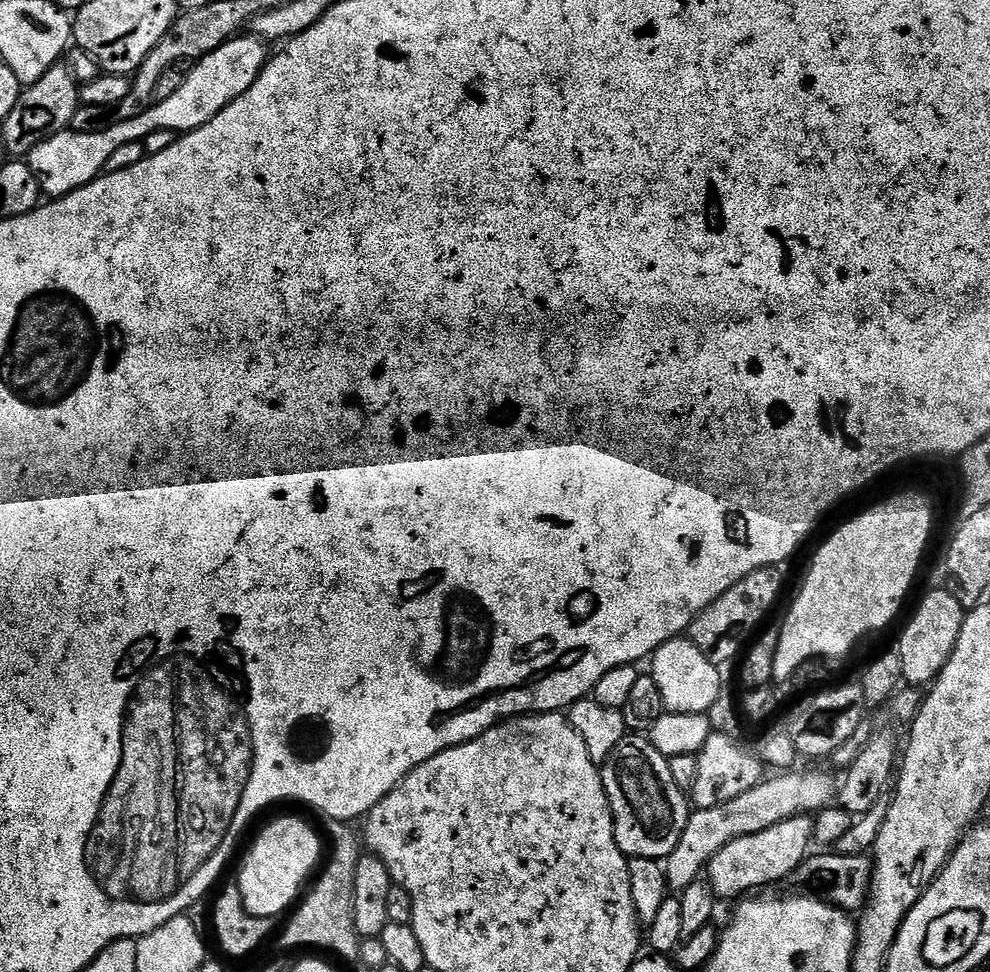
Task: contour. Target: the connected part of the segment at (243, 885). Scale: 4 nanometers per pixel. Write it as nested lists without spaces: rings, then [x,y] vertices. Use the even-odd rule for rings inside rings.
[[[284,816],[281,820],[266,825],[261,830],[260,837],[253,842],[252,849],[245,854],[244,865],[240,868],[238,883],[246,910],[255,916],[273,918],[279,917],[279,912],[287,913],[297,903],[305,887],[304,879],[312,871],[313,873],[317,871],[321,863],[319,860],[320,840],[306,821]],[[316,863],[318,863],[317,868]],[[300,887],[302,887],[301,892]]]

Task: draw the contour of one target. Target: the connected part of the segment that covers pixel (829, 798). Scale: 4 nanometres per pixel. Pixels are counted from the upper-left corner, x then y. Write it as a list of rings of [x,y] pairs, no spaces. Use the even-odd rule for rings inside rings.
[[[788,770],[773,775],[776,776],[773,780],[765,778],[758,786],[754,786],[754,790],[746,790],[746,794],[730,798],[730,802],[722,802],[722,806],[696,808],[688,817],[682,838],[678,838],[678,846],[674,846],[674,850],[663,861],[669,889],[679,894],[686,890],[686,886],[697,883],[706,865],[712,861],[714,854],[718,854],[718,850],[722,850],[722,846],[738,838],[758,834],[783,820],[815,814],[833,803],[838,792],[835,779],[832,781],[824,772],[796,771]]]

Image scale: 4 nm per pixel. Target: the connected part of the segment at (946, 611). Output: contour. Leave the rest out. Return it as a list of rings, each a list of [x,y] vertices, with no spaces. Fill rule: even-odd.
[[[947,590],[930,593],[917,606],[916,613],[913,614],[912,621],[905,626],[898,645],[904,678],[909,685],[928,686],[940,675],[958,642],[965,615],[966,610],[960,605],[958,598],[954,598]]]

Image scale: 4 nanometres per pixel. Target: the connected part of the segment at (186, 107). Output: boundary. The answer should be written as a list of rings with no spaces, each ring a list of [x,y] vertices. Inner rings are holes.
[[[241,34],[218,46],[218,50],[210,55],[195,61],[187,69],[182,86],[178,86],[170,98],[149,104],[146,111],[138,114],[138,118],[130,118],[130,122],[118,122],[118,126],[110,126],[110,130],[102,130],[98,134],[65,130],[46,138],[46,142],[38,142],[38,146],[28,152],[26,162],[30,170],[34,170],[34,178],[38,178],[41,193],[48,198],[69,196],[101,175],[106,162],[110,162],[111,156],[121,146],[126,146],[126,142],[143,142],[147,136],[154,134],[154,130],[183,134],[206,126],[210,118],[217,116],[222,109],[230,106],[230,102],[254,86],[258,74],[270,59],[268,48],[269,45],[259,36]]]

